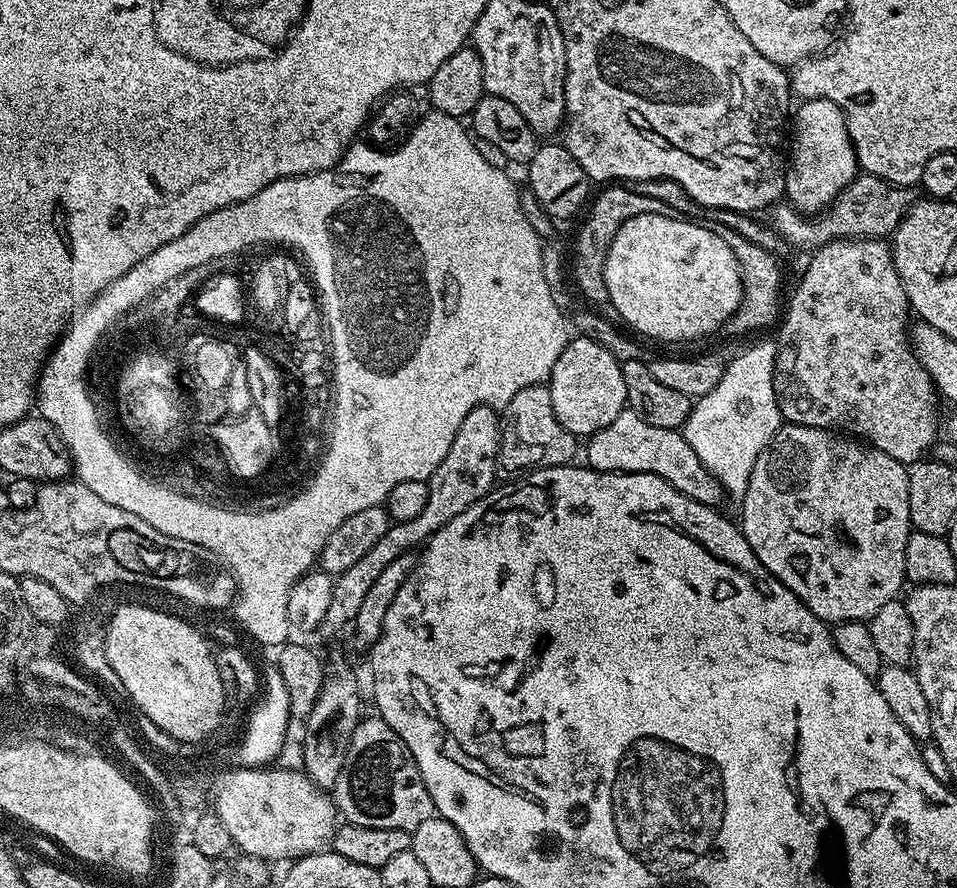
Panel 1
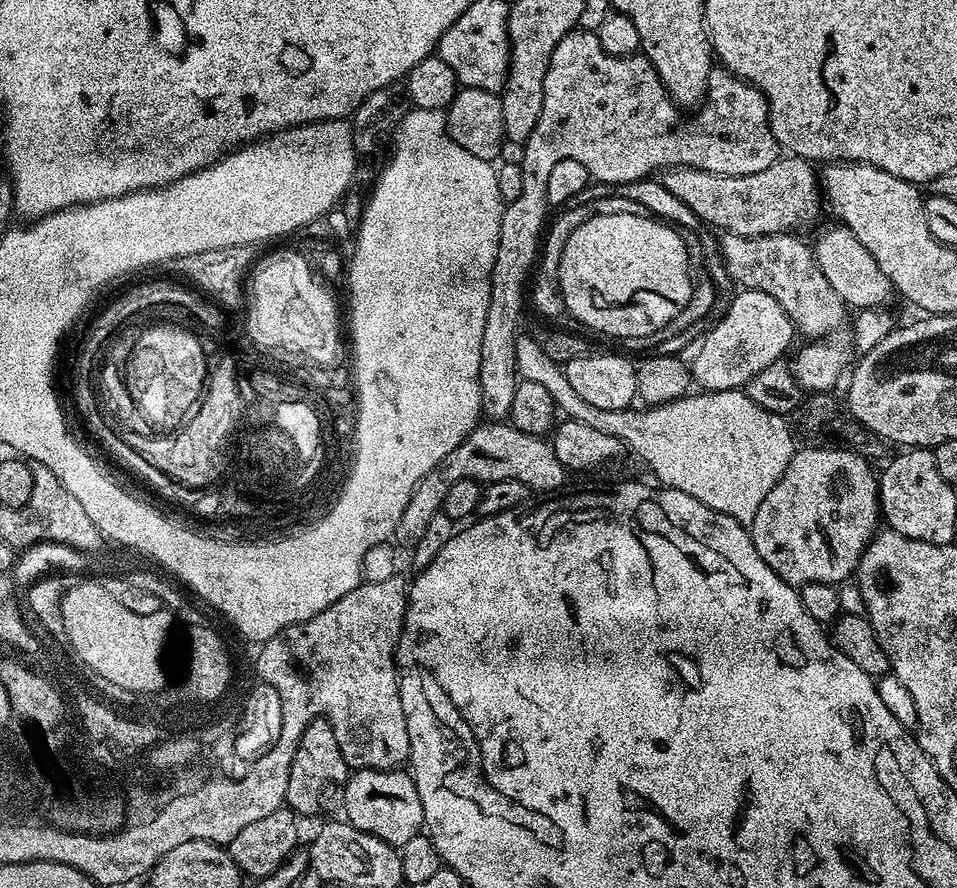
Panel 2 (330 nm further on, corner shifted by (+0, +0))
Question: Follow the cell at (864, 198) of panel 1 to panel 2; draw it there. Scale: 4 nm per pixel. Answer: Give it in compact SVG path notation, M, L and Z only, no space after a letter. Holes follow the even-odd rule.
M788 154L781 156L765 170L746 176L718 176L708 171L699 171L694 167L674 167L665 169L659 175L659 181L666 186L670 194L682 200L693 210L700 220L721 231L736 233L742 237L776 235L780 232L794 232L806 224L812 223L822 208L822 196L816 176L809 161Z

